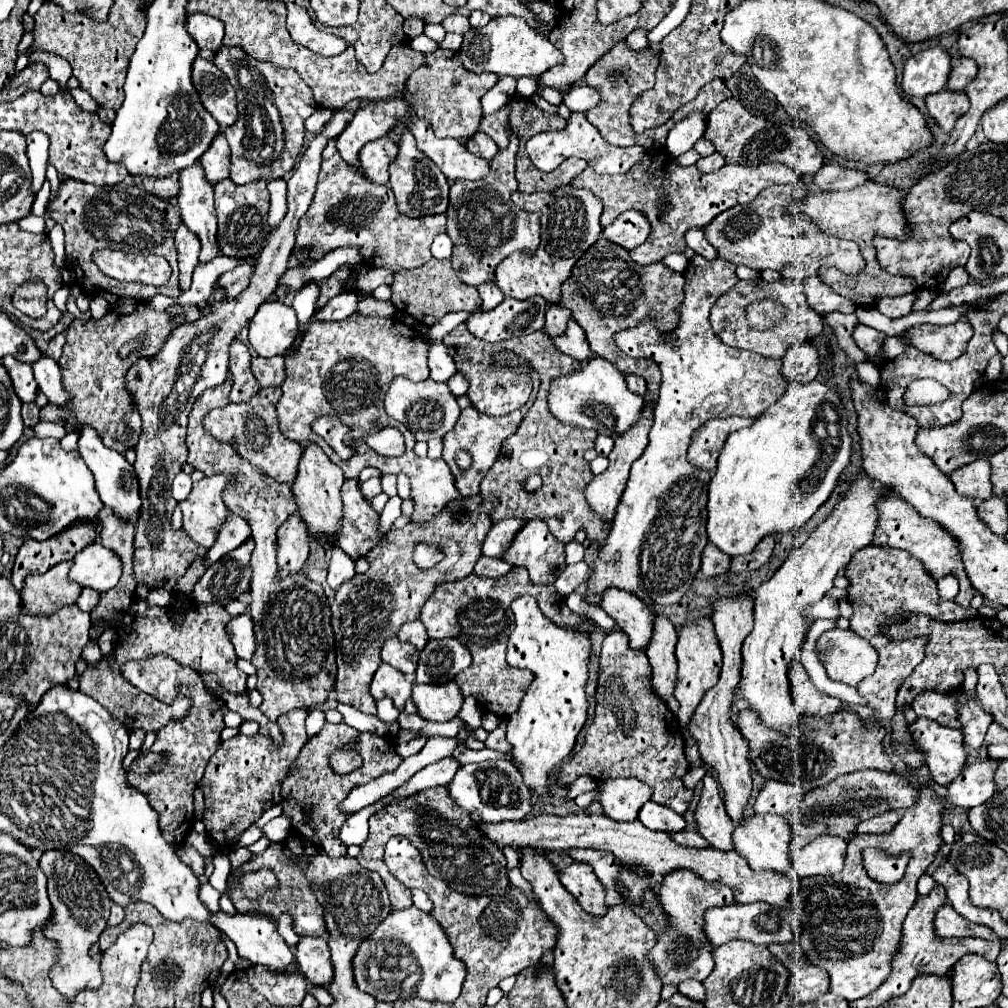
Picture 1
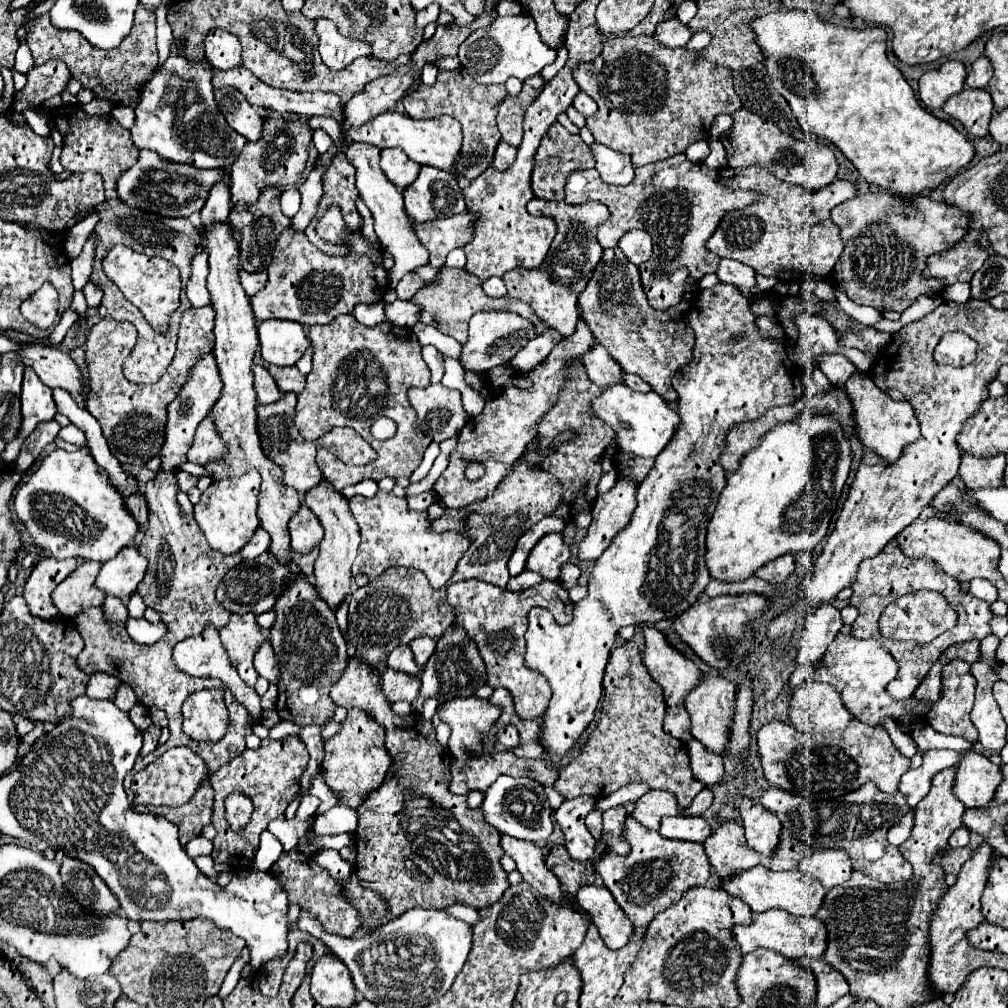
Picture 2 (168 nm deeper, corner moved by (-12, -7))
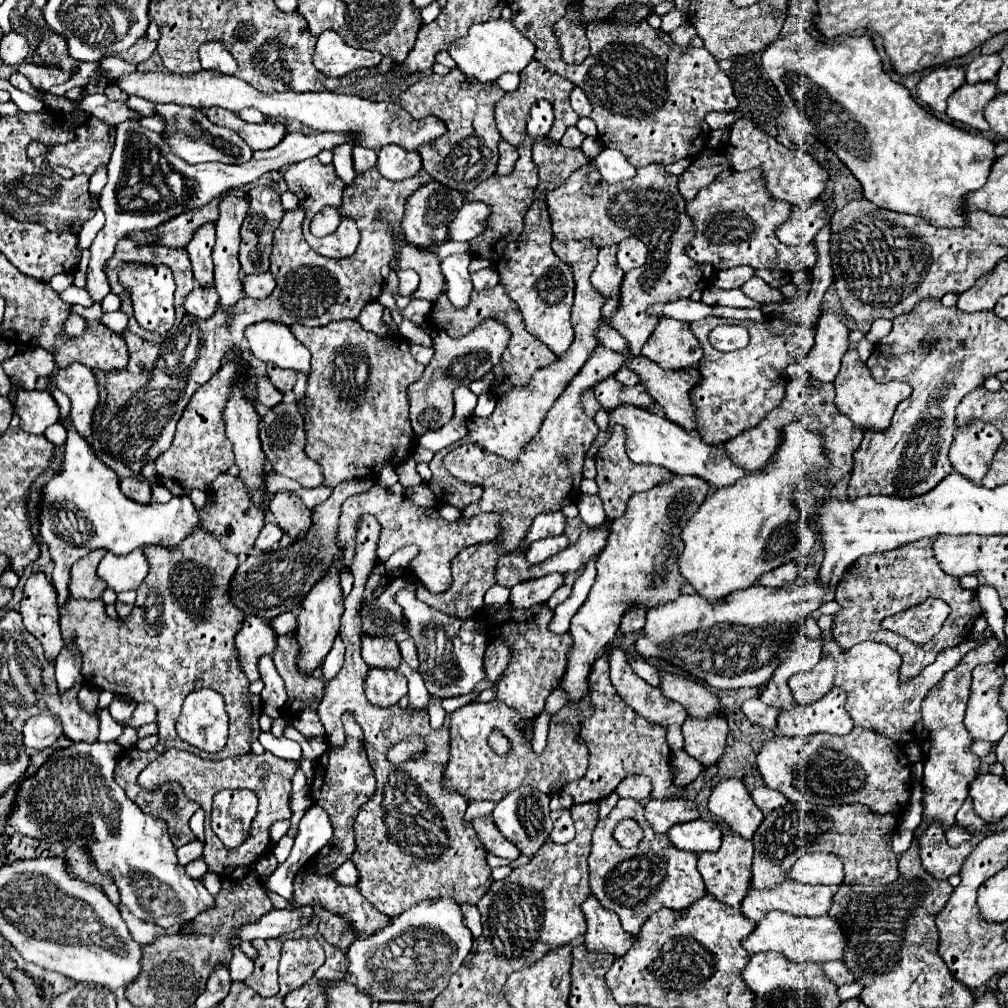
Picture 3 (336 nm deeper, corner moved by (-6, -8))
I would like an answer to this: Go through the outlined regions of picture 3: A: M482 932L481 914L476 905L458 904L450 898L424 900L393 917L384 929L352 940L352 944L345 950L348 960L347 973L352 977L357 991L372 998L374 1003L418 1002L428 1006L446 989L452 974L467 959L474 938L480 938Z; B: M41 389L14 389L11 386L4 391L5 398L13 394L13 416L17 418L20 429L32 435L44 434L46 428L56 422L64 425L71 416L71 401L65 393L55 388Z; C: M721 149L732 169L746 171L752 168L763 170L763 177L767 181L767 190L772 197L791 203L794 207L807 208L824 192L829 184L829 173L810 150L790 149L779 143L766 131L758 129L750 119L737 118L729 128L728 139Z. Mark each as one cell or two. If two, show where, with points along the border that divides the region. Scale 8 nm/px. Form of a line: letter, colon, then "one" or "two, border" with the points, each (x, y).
A: two, border (460, 904), (461, 921), (475, 937)
B: two, border (48, 388), (58, 408), (59, 417), (57, 422)
C: one

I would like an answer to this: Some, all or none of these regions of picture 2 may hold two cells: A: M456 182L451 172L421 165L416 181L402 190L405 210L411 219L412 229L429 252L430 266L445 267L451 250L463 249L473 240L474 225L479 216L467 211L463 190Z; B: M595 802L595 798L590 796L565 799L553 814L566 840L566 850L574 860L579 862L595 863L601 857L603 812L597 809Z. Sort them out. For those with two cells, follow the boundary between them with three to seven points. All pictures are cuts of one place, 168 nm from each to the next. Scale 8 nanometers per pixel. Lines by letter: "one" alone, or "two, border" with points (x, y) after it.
A: two, border (466, 211), (421, 223), (411, 221)
B: two, border (595, 807), (585, 816), (584, 822), (585, 828), (599, 846)

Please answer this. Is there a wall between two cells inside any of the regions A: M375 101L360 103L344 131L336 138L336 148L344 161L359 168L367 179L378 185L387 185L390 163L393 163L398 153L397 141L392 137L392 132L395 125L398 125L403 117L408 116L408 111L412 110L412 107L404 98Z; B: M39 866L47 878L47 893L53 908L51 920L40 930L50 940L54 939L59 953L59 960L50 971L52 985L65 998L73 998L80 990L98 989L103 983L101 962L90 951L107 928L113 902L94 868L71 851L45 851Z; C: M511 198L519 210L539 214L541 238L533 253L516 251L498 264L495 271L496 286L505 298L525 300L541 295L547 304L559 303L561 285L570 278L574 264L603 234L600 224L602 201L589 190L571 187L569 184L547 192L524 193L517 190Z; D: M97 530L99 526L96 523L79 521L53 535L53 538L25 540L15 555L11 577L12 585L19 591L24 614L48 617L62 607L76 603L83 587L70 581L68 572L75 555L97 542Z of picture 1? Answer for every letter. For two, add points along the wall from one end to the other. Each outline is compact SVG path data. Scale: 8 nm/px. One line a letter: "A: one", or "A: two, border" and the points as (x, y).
A: two, border (391, 135), (373, 138), (358, 152), (357, 157), (360, 168)
B: one
C: one
D: two, border (72, 561), (60, 561), (42, 574), (30, 574), (22, 583), (19, 591)

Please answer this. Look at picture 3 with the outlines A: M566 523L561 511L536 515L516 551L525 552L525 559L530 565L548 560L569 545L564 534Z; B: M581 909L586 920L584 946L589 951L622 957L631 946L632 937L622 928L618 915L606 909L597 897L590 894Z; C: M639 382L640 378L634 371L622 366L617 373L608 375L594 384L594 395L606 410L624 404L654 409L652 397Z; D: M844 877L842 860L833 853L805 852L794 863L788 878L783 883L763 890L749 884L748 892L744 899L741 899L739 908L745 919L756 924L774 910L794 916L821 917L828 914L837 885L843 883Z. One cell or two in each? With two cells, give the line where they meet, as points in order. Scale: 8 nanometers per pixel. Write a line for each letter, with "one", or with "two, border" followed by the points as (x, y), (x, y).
A: two, border (563, 533), (537, 539), (525, 552)
B: one
C: two, border (615, 374), (614, 376), (627, 386), (639, 384)
D: two, border (789, 876), (800, 882), (836, 886)

